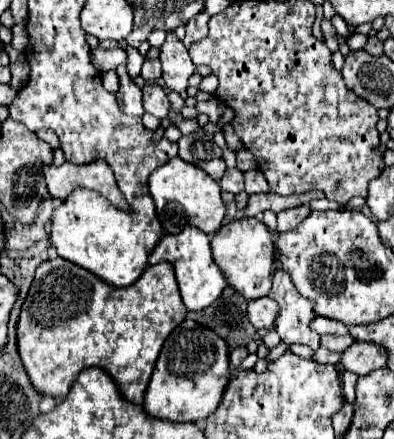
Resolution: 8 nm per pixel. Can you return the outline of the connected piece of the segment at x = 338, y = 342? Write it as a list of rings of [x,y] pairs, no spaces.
[[[321,335],[321,345],[331,349],[331,351],[345,351],[349,345],[353,343],[351,335],[343,335],[343,337],[335,337],[335,335]]]

